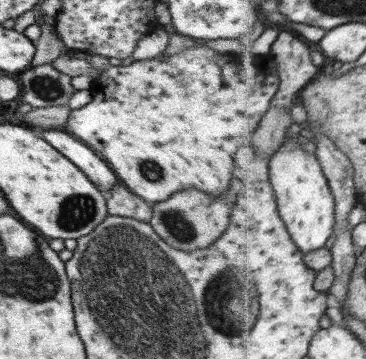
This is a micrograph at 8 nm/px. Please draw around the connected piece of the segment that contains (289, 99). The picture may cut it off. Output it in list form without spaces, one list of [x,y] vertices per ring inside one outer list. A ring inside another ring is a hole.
[[[281,27],[280,36],[274,42],[271,53],[277,60],[278,73],[281,76],[281,86],[274,96],[271,105],[275,105],[275,107],[279,107],[280,109],[293,107],[295,105],[295,99],[298,96],[298,91],[305,88],[322,69],[314,67],[312,57],[310,57],[310,47],[308,47],[306,41],[304,43],[301,37],[291,30],[288,31],[287,27],[286,31],[284,31],[284,27]]]

